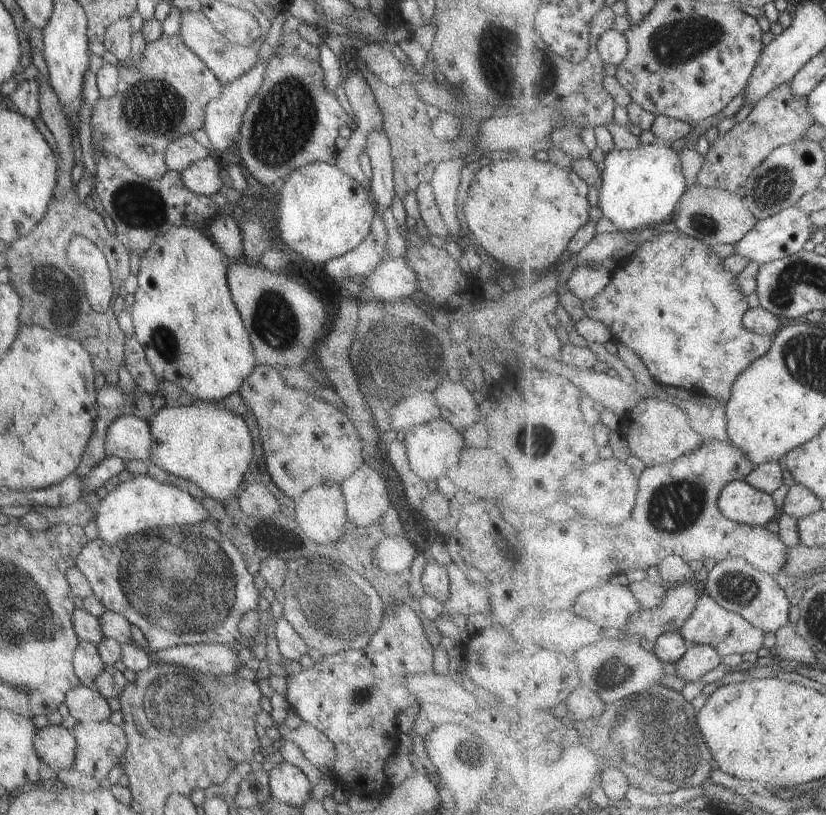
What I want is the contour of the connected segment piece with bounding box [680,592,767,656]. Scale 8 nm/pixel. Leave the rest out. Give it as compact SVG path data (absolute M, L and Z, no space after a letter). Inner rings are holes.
M703 592L695 611L687 620L687 623L681 628L681 634L685 636L687 642L695 642L695 644L710 644L719 650L721 656L730 654L756 653L763 654L763 641L767 633L763 628L751 624L743 616L726 610L717 602L712 595Z

